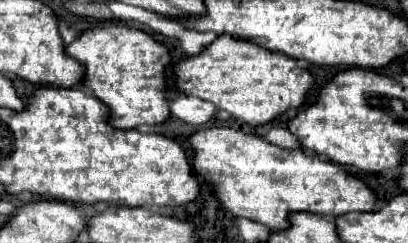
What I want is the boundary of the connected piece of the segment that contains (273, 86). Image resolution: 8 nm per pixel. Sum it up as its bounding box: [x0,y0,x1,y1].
[175,34,319,126]

